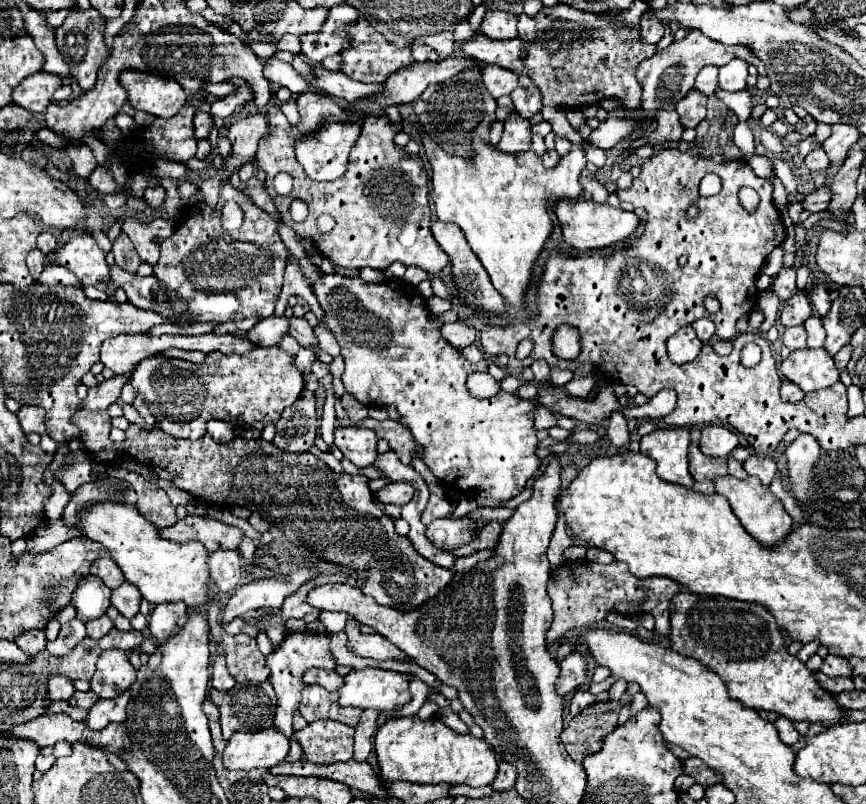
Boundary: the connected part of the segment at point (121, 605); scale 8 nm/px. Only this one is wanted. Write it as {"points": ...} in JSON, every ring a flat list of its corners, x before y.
{"points":[[124,583,112,591,112,605,126,619,132,619,140,611,140,601,142,601,142,595,140,595,138,587,134,587,132,583]]}

